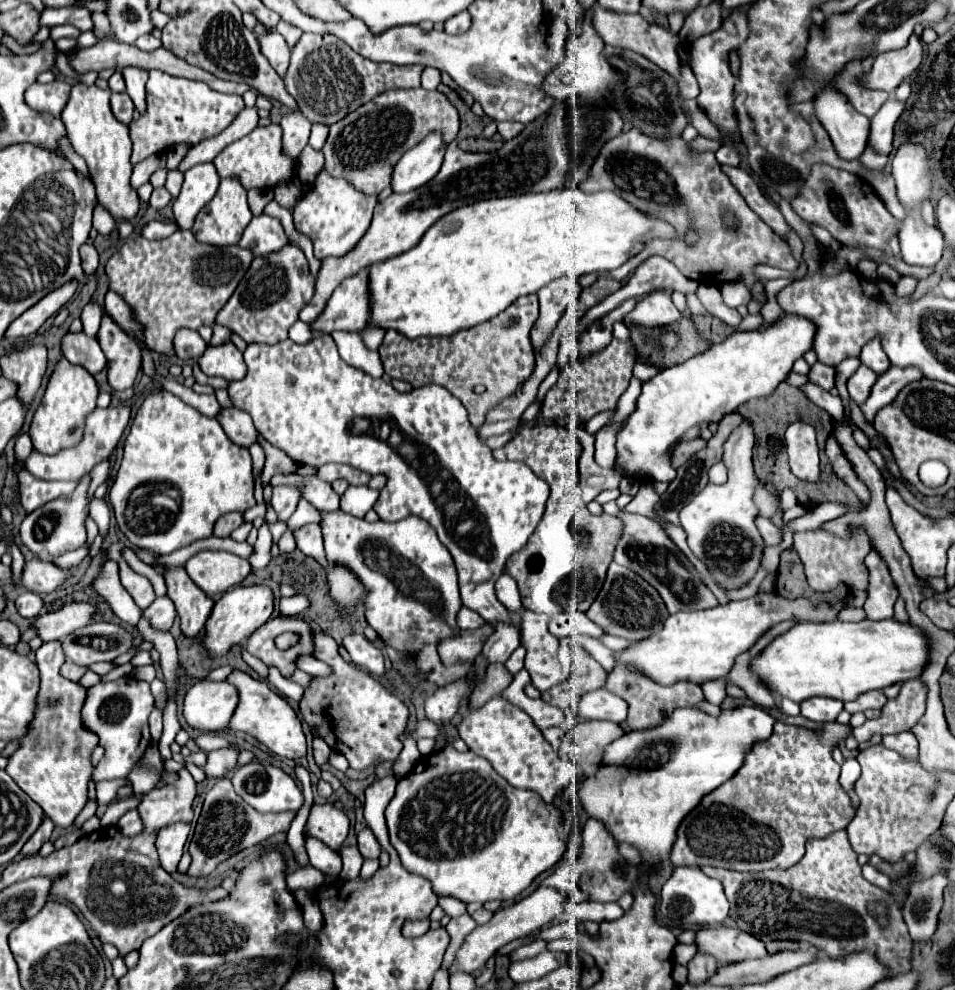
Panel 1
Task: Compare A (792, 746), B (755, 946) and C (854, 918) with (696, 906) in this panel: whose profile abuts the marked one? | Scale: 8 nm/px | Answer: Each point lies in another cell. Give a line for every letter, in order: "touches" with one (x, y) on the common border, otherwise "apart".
A: touches (688, 865)
B: touches (710, 925)
C: touches (722, 888)

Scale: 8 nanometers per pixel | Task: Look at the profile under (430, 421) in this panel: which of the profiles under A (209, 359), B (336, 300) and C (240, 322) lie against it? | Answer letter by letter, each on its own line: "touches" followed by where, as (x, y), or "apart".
A: touches (245, 369)
B: touches (322, 333)
C: touches (267, 342)

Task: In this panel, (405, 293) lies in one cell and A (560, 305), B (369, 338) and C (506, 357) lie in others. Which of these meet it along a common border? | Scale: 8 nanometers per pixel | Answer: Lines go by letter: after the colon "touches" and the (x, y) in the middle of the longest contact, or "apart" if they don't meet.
A: touches (550, 281)
B: touches (376, 327)
C: touches (459, 330)

